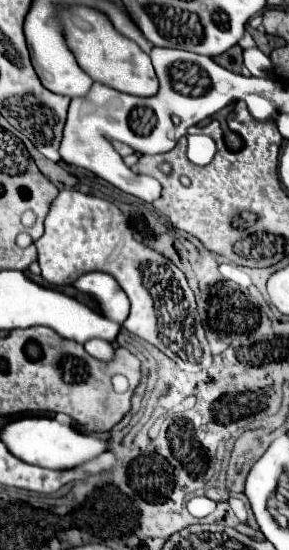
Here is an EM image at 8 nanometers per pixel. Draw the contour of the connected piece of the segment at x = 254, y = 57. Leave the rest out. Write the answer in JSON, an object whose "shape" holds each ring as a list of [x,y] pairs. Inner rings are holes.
{"shape":[[[249,48],[249,50],[245,50],[245,52],[243,52],[243,58],[245,58],[245,66],[247,66],[247,70],[251,72],[251,76],[259,76],[259,78],[269,78],[269,76],[273,76],[273,74],[269,74],[271,68],[273,68],[273,64],[271,64],[269,56],[265,56],[259,48]]]}

